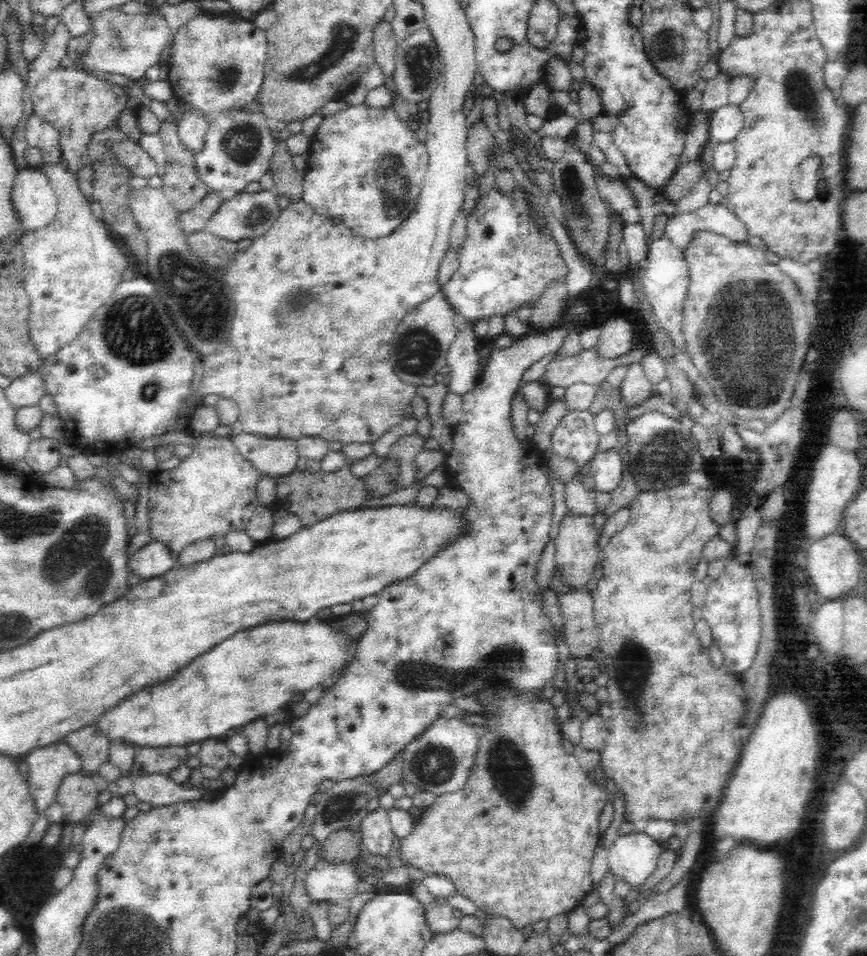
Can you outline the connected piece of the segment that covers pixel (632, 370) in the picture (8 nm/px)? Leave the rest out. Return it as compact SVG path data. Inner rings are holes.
M639 362L627 364L627 370L618 389L620 405L626 408L640 404L645 398L651 396L650 383L644 377L644 371Z

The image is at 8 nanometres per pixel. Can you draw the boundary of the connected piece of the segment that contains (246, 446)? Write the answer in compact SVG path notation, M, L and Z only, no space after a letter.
M242 432L233 437L238 452L252 461L261 474L282 476L298 468L302 459L297 439L289 436L260 436Z

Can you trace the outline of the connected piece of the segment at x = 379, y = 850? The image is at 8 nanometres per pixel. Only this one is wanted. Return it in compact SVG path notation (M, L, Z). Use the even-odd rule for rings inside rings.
M380 807L362 818L358 839L363 849L386 857L395 840L388 810Z

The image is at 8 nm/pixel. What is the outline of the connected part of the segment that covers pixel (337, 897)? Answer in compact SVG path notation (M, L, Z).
M320 860L306 872L304 890L312 902L347 903L357 894L356 875L350 863Z

